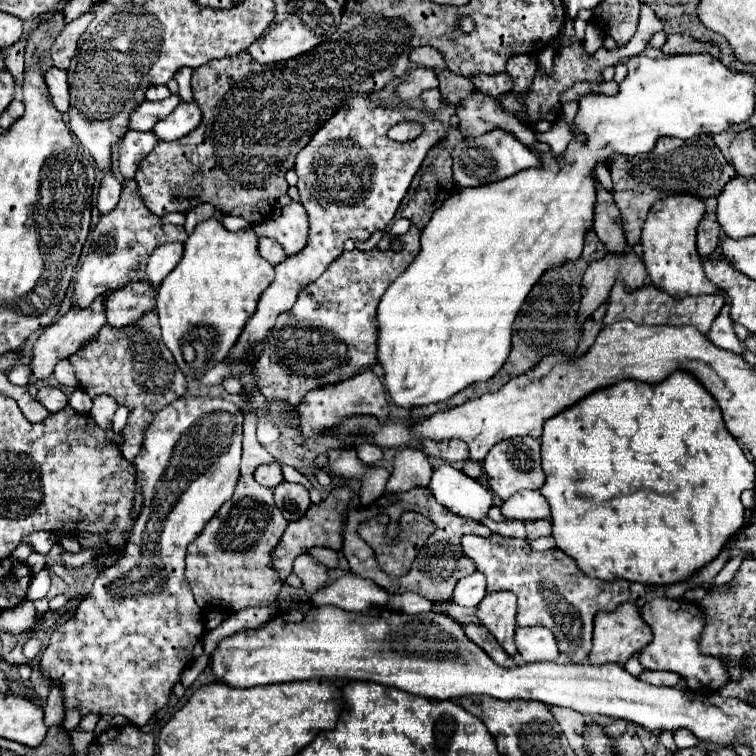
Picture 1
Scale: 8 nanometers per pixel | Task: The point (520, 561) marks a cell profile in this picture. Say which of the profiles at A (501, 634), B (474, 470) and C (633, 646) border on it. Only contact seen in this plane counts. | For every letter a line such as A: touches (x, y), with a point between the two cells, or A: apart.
A: touches (515, 601)
B: apart
C: touches (593, 624)

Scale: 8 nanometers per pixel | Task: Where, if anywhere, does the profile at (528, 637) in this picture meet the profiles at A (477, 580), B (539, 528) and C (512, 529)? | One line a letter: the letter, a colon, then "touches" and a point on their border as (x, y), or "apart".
A: apart
B: apart
C: apart

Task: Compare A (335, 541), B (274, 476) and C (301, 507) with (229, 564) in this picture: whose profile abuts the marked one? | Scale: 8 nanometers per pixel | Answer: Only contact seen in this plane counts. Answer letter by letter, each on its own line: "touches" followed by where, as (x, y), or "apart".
A: touches (272, 554)
B: touches (256, 480)
C: touches (278, 507)

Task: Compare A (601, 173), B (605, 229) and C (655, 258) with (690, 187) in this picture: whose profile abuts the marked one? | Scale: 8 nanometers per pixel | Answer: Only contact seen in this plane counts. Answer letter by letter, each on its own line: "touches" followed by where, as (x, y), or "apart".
A: touches (612, 179)
B: touches (621, 220)
C: touches (664, 198)

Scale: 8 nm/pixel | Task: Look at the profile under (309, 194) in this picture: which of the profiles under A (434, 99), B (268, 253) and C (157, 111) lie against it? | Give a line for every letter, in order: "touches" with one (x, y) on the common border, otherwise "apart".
A: touches (426, 110)
B: touches (281, 261)
C: apart

